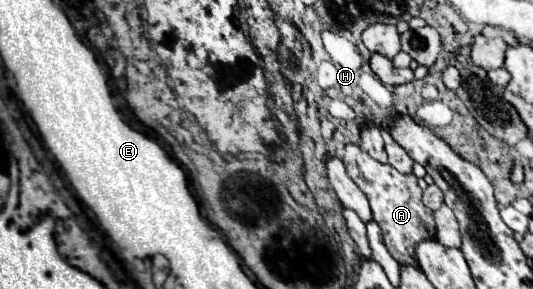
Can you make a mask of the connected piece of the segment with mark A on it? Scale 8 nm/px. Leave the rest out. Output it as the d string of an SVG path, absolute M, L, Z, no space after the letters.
M347 145L341 153L341 161L349 177L357 183L357 187L367 195L373 211L375 223L381 227L385 247L401 265L417 267L417 243L421 239L435 239L435 219L433 211L421 201L421 187L417 185L415 175L403 175L397 169L375 161L371 155L363 153L357 145Z

